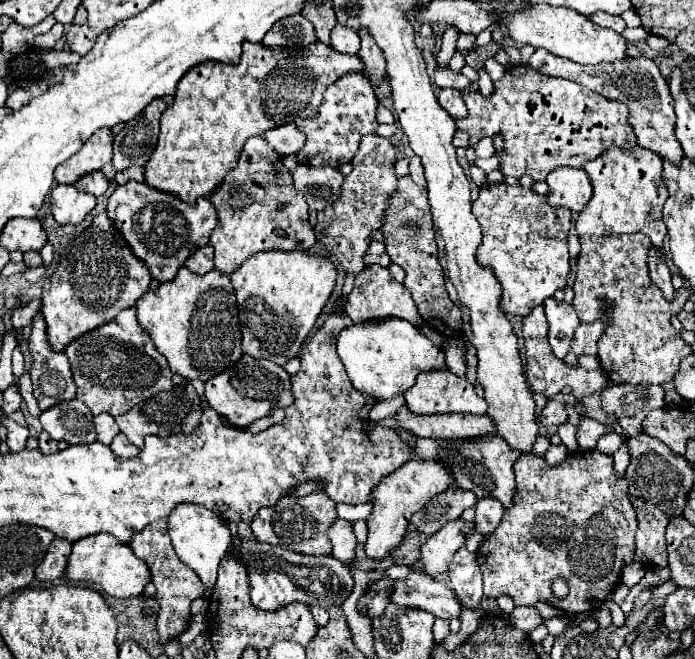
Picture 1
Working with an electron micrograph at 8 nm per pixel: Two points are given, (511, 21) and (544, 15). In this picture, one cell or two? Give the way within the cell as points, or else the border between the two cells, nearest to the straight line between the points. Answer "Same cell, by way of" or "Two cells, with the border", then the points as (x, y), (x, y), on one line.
Same cell, by way of (527, 21)

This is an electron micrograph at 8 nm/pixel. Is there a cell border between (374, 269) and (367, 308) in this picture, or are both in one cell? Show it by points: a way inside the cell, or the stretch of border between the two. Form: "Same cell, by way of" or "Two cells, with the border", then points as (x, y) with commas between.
Same cell, by way of (374, 285), (370, 297)

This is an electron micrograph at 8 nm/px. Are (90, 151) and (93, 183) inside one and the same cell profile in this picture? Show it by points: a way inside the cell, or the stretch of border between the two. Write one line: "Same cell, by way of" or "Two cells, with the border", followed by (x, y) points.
Two cells, with the border (74, 184), (81, 176), (84, 176), (85, 174), (101, 171)

